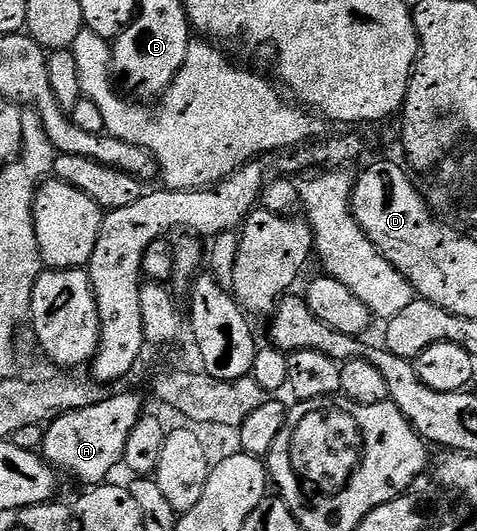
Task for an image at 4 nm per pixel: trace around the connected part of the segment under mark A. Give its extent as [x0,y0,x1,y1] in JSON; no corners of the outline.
[41,391,144,485]

